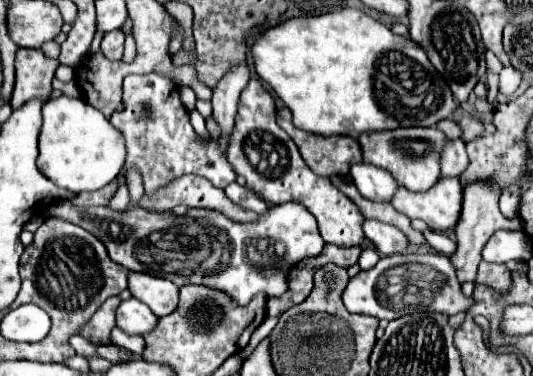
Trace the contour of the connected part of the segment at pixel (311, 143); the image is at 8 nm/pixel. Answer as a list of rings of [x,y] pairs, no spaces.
[[[287,107],[277,111],[277,125],[283,131],[287,131],[287,135],[297,143],[299,153],[303,161],[309,165],[309,169],[321,177],[347,175],[353,163],[363,161],[357,139],[345,135],[321,137],[321,135],[299,131],[291,123],[291,111]]]

